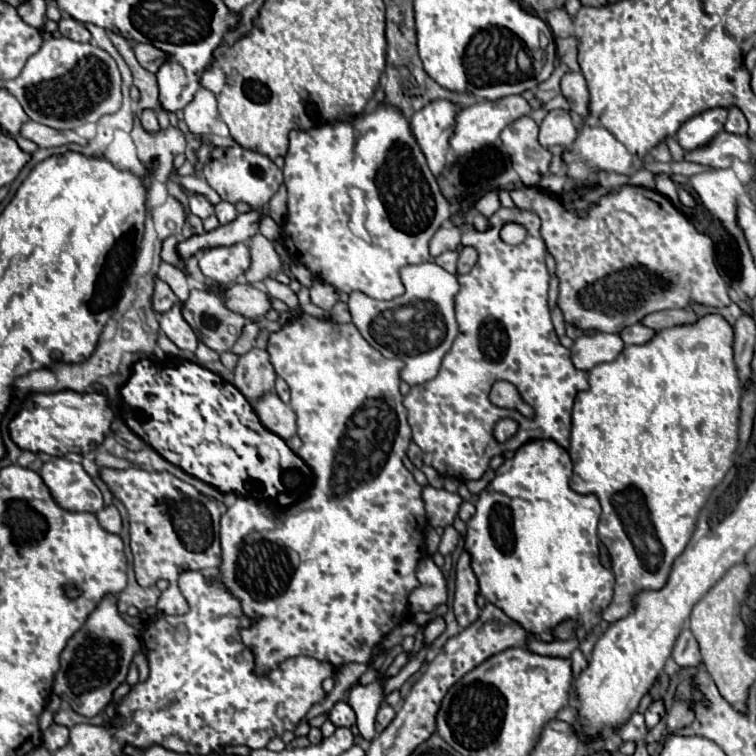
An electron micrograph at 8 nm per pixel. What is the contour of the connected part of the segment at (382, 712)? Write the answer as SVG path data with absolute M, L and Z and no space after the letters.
M383 703L379 707L379 713L377 713L377 725L375 725L377 727L377 733L381 733L391 723L391 717L395 717L395 709L391 705Z

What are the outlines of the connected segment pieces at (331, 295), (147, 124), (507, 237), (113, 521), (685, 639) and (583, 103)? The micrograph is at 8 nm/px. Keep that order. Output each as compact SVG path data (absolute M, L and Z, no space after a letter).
M315 281L315 285L309 289L309 297L311 297L311 303L325 309L325 311L331 311L331 307L339 301L339 293L335 287L323 283L323 281Z
M143 109L143 113L141 113L141 125L143 125L147 131L159 131L157 115L155 115L153 109Z
M507 223L503 229L501 229L501 239L505 243L511 243L511 245L517 245L525 239L525 229L521 225L515 225L515 223Z
M107 505L97 513L99 523L103 525L103 529L107 529L109 533L119 533L121 531L121 515L117 511L115 505Z
M681 631L681 635L677 637L677 643L673 647L673 659L681 667L699 667L701 665L699 643L691 631Z
M565 73L561 79L561 93L575 113L579 113L581 117L583 113L587 113L587 83L583 81L581 73Z

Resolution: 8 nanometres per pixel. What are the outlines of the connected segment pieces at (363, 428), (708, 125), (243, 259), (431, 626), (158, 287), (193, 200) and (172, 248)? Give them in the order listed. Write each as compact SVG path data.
M307 313L291 319L279 333L271 333L267 351L271 355L271 365L279 377L285 379L291 393L291 409L297 415L297 435L301 437L303 445L297 451L297 455L305 461L305 465L313 471L315 481L311 487L311 493L303 497L301 501L281 509L273 501L257 501L251 497L239 497L233 507L227 509L227 513L221 517L221 547L223 547L223 563L221 563L221 581L239 597L243 605L243 613L253 619L251 629L243 629L243 643L253 649L257 671L263 673L267 669L275 669L283 659L295 657L301 653L319 653L319 661L329 661L335 667L341 667L349 661L355 663L367 663L371 657L373 647L377 641L381 643L393 627L397 627L403 621L403 615L407 613L407 597L409 593L419 587L419 581L415 577L415 569L419 563L419 557L425 551L425 535L423 529L427 525L425 507L421 491L423 487L417 485L413 475L403 465L405 451L411 443L411 427L407 423L407 409L403 407L403 395L399 391L399 369L403 363L399 359L387 359L377 349L371 349L371 345L361 337L361 333L355 329L353 323L341 325L333 319L315 319Z
M721 107L703 111L703 113L691 117L677 131L679 145L685 151L695 151L699 147L705 147L723 129L725 119L727 119L727 109L721 109Z
M235 243L231 247L211 247L201 251L199 269L215 283L235 283L249 265L247 245Z
M441 617L429 621L425 627L425 645L431 645L443 633L443 629L445 629L445 621Z
M157 279L157 281L155 281L155 293L153 293L153 309L155 309L157 313L165 313L165 311L169 311L175 303L177 303L177 297L175 297L175 293L171 291L171 287L169 287L165 281Z
M197 193L189 195L189 209L193 215L201 219L207 219L209 215L213 215L213 205L203 195L197 195Z
M165 239L165 241L163 241L161 257L163 257L165 263L171 263L171 265L175 265L177 269L185 271L185 259L179 255L177 245L179 245L179 239Z

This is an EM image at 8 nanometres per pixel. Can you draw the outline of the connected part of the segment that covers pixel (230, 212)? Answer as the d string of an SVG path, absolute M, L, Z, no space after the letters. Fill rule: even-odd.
M221 201L221 203L215 205L215 215L217 215L219 223L225 225L225 223L231 223L237 217L237 211L235 211L235 205L231 205L227 201Z

